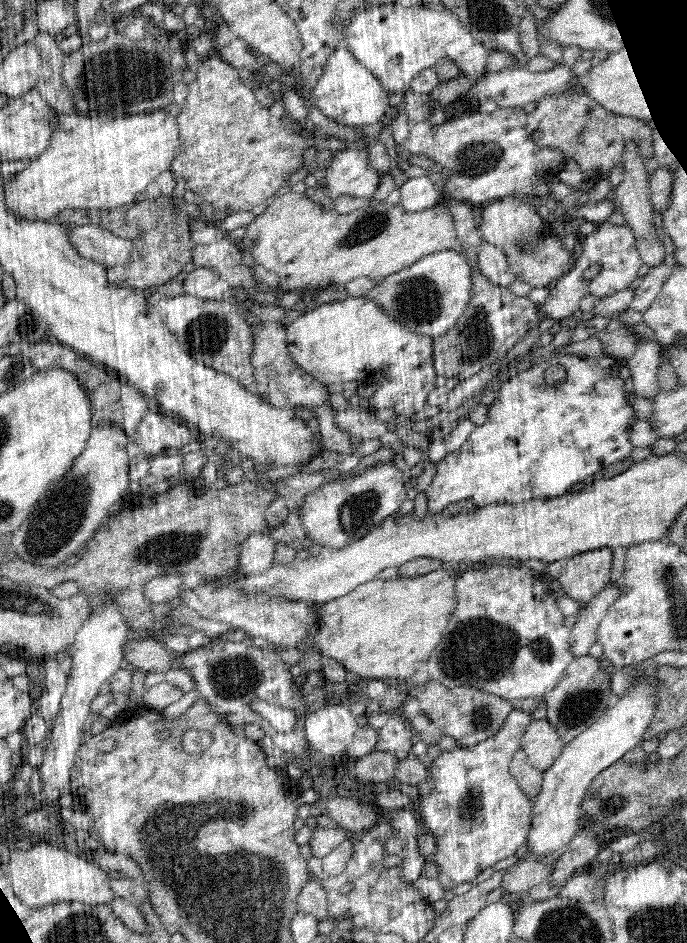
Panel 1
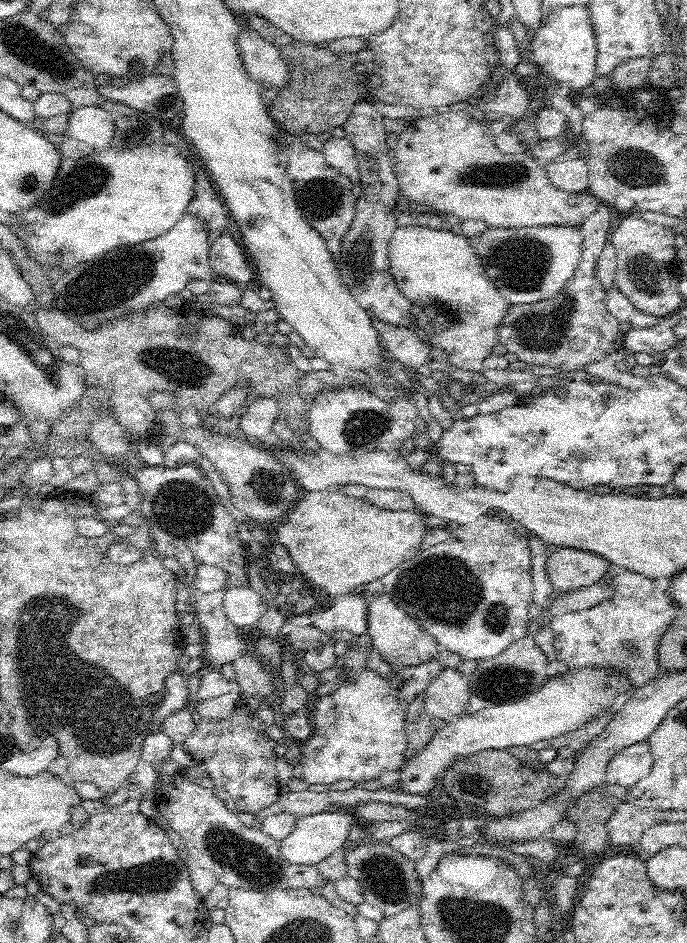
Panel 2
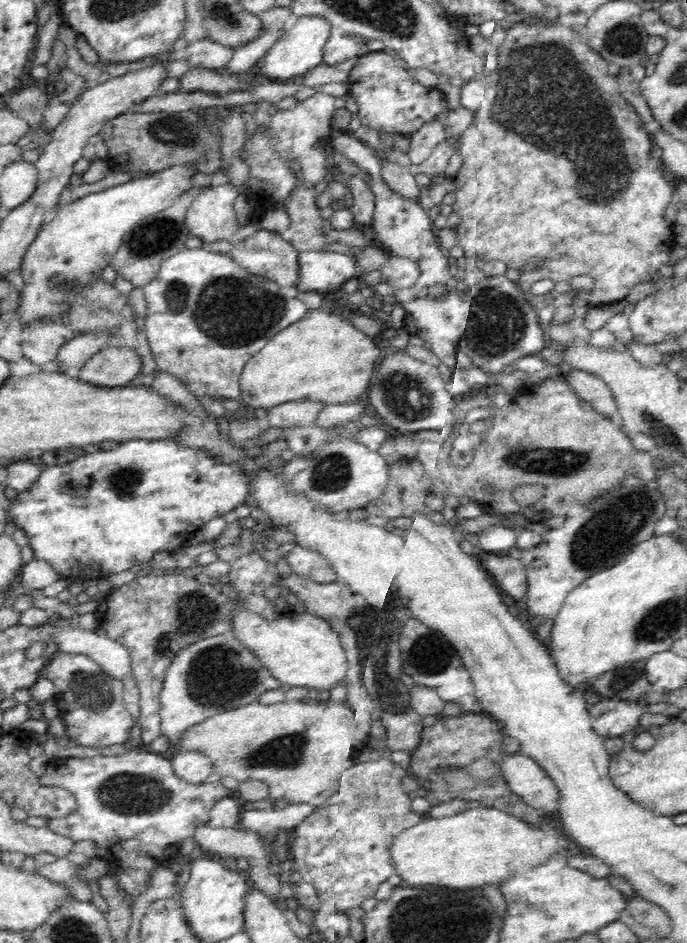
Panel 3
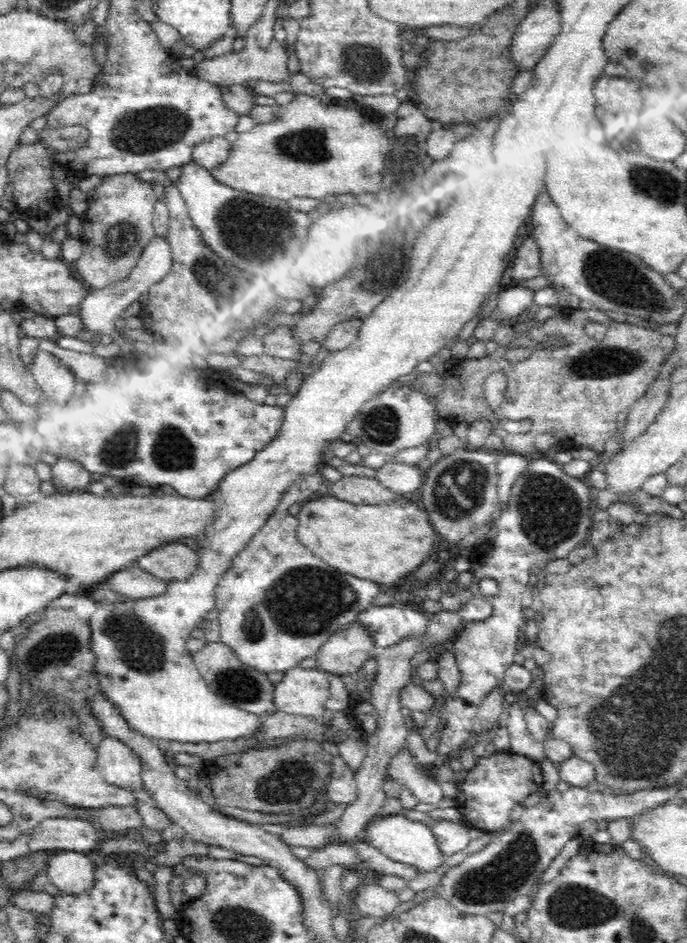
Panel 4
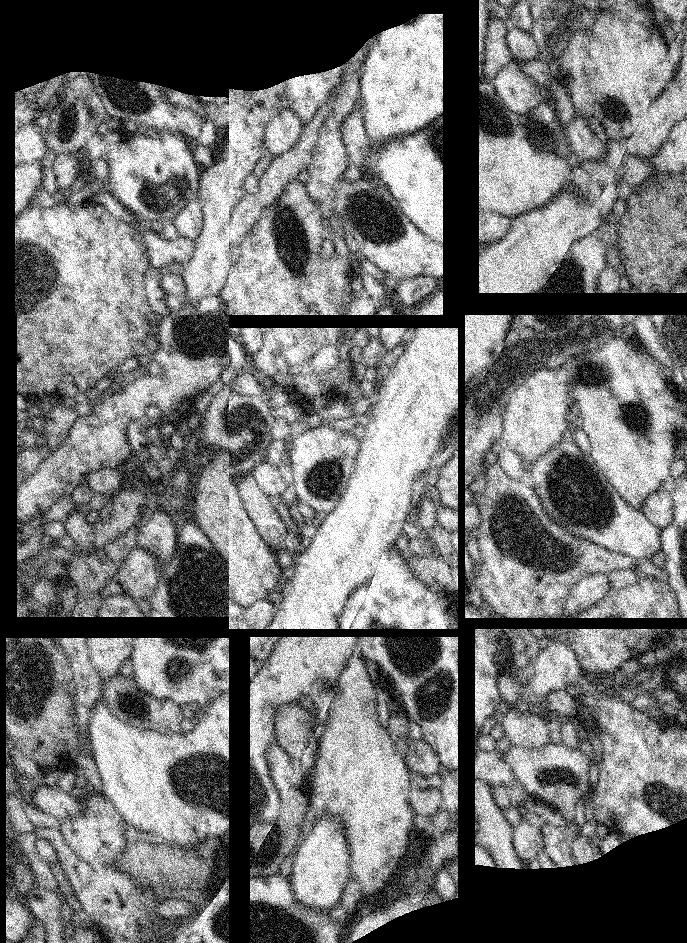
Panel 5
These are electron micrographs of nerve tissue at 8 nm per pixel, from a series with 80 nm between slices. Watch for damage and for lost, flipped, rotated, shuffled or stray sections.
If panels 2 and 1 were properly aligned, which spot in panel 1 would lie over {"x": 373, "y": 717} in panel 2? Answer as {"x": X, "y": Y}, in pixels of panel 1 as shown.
{"x": 483, "y": 797}

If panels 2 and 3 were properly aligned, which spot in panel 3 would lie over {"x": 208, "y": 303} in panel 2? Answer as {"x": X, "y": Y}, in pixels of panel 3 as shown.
{"x": 515, "y": 527}

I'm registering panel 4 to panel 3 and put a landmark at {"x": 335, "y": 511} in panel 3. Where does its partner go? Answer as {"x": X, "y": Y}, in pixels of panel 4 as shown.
{"x": 373, "y": 386}

